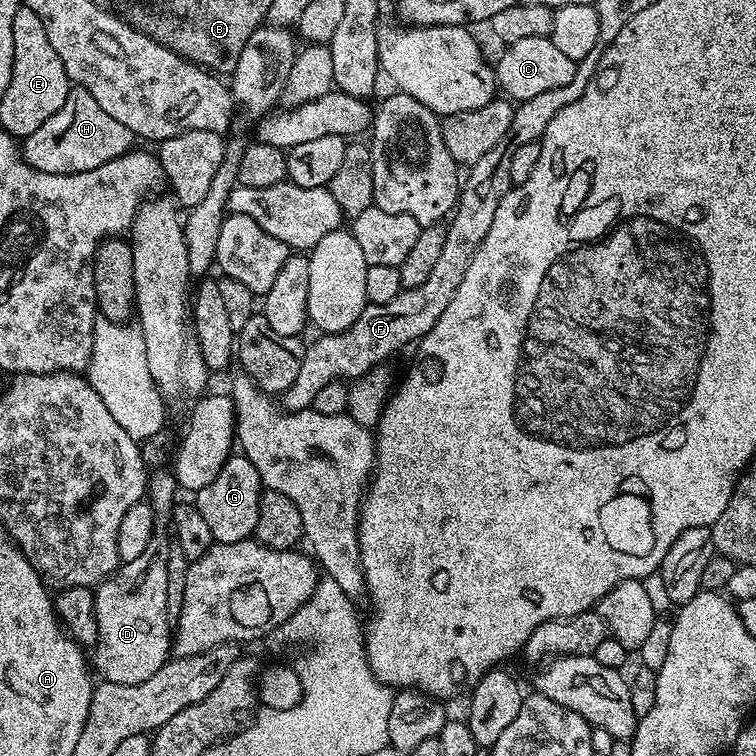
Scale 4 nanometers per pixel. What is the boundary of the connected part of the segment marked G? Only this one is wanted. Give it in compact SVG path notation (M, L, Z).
M233 454L222 466L218 478L210 482L201 492L195 493L196 509L202 514L206 526L210 526L210 534L217 544L242 542L255 533L258 526L258 506L262 481L258 470L243 454Z

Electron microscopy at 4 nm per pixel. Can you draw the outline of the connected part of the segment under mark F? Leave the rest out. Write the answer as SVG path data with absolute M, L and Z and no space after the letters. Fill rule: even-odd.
M587 56L585 60L577 63L574 82L558 90L546 90L546 94L538 94L538 98L521 100L516 104L514 122L512 128L506 130L506 138L502 138L502 142L498 142L494 150L482 154L482 158L478 158L478 162L474 162L467 169L454 215L446 224L446 243L426 282L422 282L422 286L403 289L385 304L369 303L362 310L362 314L358 314L358 322L354 322L354 326L342 332L317 335L317 340L305 347L298 378L294 378L290 390L282 394L284 411L301 412L311 408L314 394L318 394L322 386L335 380L354 381L360 376L365 376L370 369L391 361L391 356L399 348L404 348L407 344L415 345L430 331L434 322L442 318L442 310L450 306L450 298L458 294L458 286L462 286L462 278L466 278L470 258L478 254L482 238L486 238L490 225L494 223L498 202L502 202L502 198L506 198L506 194L514 187L510 182L510 160L514 158L514 150L518 150L520 144L540 141L546 126L550 126L554 116L572 102L578 102L578 98L582 98L586 86L594 78L597 67L597 57Z

